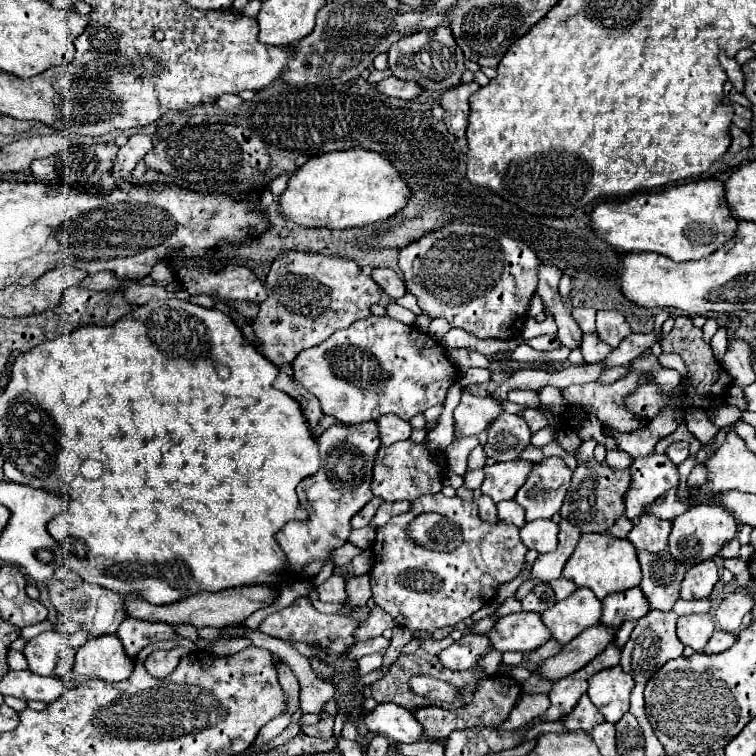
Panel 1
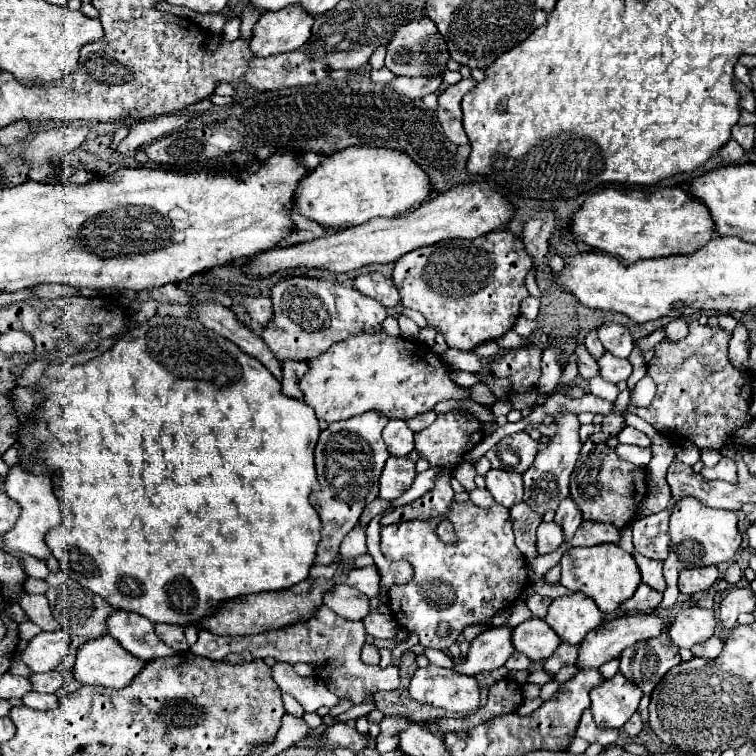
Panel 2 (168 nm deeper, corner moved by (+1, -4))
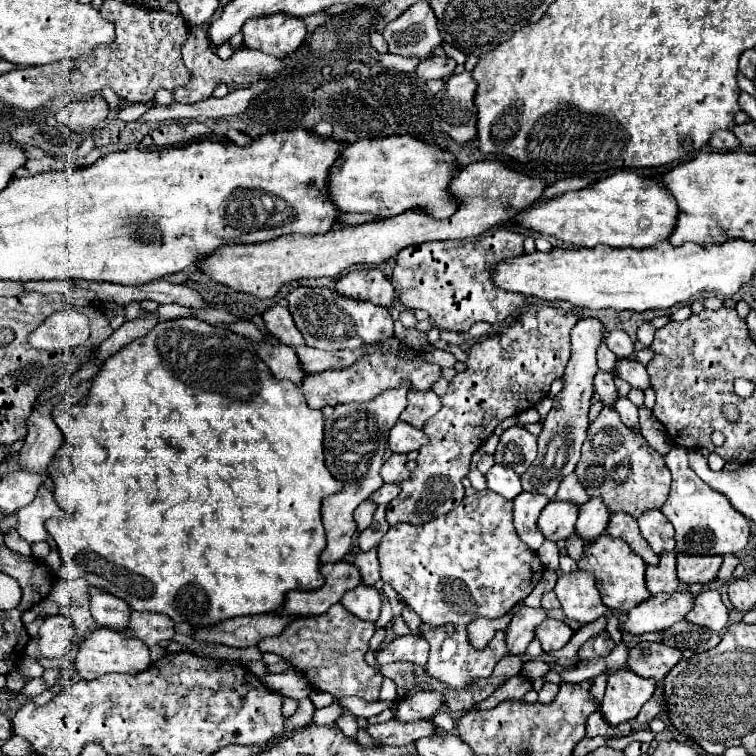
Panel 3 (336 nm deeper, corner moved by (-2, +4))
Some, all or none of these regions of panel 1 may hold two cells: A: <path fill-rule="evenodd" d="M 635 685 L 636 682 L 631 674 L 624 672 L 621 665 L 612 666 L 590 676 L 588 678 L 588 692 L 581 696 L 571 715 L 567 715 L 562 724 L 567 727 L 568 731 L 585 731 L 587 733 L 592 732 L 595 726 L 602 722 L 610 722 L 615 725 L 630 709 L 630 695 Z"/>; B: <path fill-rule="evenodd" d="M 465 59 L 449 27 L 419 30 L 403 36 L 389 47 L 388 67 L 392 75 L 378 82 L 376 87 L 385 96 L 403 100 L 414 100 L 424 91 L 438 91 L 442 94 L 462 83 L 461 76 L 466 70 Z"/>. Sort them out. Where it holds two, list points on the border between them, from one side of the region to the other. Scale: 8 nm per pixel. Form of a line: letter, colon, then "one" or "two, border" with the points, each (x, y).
A: two, border (586, 693), (596, 707), (606, 721)
B: two, border (392, 75), (401, 79), (415, 79), (424, 90)

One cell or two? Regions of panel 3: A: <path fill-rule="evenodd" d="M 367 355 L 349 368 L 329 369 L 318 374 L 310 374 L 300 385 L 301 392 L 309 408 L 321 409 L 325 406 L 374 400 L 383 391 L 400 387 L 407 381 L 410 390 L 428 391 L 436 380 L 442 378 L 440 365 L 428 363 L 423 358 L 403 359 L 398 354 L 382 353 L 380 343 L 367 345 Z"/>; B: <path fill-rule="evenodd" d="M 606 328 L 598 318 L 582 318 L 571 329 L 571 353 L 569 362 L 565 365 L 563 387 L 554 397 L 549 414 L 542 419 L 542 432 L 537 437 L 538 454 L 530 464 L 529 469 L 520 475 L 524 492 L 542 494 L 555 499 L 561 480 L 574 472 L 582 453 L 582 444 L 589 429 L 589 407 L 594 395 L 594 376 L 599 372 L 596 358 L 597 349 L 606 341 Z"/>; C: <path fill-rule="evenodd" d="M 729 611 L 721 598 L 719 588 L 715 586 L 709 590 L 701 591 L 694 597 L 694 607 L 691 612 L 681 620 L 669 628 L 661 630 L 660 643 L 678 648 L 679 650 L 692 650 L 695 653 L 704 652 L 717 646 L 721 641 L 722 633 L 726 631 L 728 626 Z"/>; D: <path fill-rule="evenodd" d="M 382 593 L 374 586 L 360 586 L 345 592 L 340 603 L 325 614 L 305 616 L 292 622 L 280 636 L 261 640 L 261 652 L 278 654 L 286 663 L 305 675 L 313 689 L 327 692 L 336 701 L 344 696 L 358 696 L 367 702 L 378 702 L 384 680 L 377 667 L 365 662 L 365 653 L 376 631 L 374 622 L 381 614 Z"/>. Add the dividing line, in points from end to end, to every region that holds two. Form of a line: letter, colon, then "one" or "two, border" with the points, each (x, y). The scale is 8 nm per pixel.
A: one
B: one
C: two, border (685, 619), (693, 624), (696, 623), (717, 631), (720, 634)
D: two, border (340, 603), (358, 617), (373, 622)

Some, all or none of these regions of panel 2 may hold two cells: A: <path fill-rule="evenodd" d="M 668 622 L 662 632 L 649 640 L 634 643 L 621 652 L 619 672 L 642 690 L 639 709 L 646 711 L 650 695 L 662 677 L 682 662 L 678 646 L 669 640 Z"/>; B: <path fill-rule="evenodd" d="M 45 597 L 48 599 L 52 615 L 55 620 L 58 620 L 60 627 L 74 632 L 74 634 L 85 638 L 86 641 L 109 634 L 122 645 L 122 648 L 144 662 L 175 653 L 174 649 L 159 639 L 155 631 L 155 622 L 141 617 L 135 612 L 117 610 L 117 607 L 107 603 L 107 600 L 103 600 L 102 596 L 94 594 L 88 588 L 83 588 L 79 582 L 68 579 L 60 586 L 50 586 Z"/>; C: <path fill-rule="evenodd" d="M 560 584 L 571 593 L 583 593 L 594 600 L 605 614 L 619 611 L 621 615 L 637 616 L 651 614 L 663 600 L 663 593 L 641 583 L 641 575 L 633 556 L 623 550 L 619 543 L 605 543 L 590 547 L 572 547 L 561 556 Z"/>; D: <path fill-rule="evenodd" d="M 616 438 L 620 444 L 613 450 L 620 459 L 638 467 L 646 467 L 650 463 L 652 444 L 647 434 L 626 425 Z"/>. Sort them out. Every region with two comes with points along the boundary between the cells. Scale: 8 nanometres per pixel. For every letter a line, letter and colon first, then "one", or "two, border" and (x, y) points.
A: one
B: two, border (117, 610), (105, 621), (108, 633)
C: two, border (641, 583), (629, 597), (617, 610)
D: two, border (620, 444), (635, 444), (639, 447), (650, 448)

